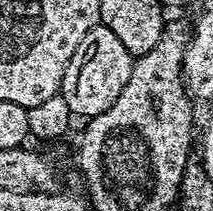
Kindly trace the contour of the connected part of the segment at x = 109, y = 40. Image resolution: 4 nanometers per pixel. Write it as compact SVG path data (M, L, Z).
M99 24L90 29L85 34L84 40L80 40L80 44L76 44L76 52L72 52L68 66L64 68L60 95L71 115L78 117L79 114L82 120L89 120L100 116L100 112L108 112L108 108L112 108L112 104L116 104L116 96L120 96L124 84L128 84L128 76L132 76L134 60L135 55L130 54L128 48L124 48L124 44L120 44L120 39L112 33L112 28Z

